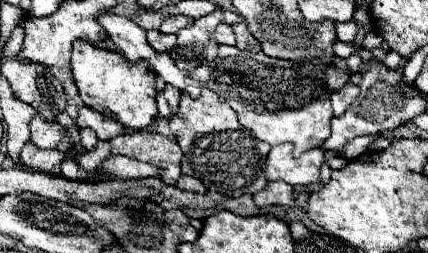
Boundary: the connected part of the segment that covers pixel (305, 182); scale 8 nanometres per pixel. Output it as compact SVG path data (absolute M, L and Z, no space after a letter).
M281 144L273 146L267 162L265 162L265 174L269 180L283 180L291 186L309 186L319 182L319 168L325 160L323 148L315 148L311 152L301 154L299 158L291 156L293 146Z

